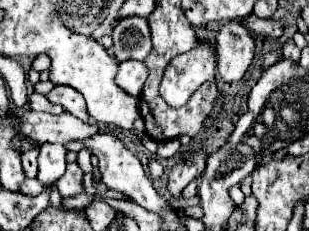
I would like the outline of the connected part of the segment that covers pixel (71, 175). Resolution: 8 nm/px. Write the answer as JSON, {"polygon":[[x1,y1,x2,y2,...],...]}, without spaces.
{"polygon":[[77,162,69,164,67,166,67,172,59,178,57,182,57,190,63,198,69,198,69,196,77,196,77,194,85,194,85,188,83,188,83,176,85,172,79,168]]}

